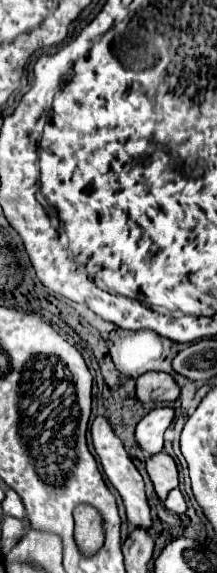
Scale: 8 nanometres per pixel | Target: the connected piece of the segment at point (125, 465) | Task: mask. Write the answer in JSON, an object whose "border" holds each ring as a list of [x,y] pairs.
{"border":[[[97,416],[93,420],[91,426],[91,434],[95,434],[95,452],[101,460],[103,472],[107,474],[109,482],[115,486],[115,490],[121,494],[123,504],[125,504],[125,512],[127,512],[127,522],[129,528],[147,528],[151,532],[151,516],[149,516],[149,504],[145,498],[145,488],[143,488],[143,478],[137,472],[137,468],[133,466],[127,450],[123,448],[123,442],[117,438],[117,434],[113,432],[109,420],[105,416]]]}

